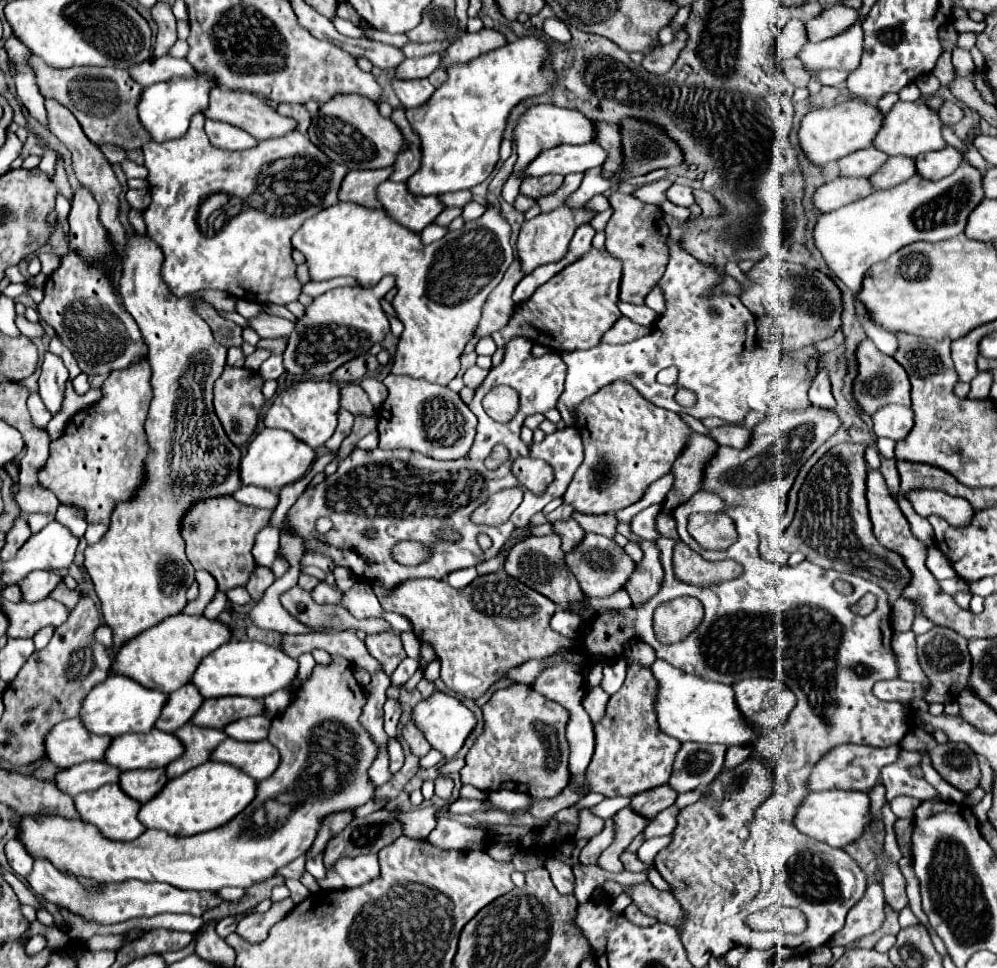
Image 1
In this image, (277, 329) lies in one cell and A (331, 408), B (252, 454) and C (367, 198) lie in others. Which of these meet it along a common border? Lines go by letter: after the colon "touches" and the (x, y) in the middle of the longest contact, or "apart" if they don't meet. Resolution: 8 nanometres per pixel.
A: apart
B: apart
C: apart

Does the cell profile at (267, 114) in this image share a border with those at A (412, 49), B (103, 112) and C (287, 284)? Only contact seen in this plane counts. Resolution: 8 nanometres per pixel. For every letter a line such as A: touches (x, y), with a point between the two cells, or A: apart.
A: apart
B: apart
C: touches (277, 137)

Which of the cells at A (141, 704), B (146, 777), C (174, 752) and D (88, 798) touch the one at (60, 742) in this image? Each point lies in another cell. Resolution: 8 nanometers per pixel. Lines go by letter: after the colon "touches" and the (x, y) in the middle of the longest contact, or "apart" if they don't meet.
A: touches (92, 731)
B: apart
C: touches (108, 748)
D: apart

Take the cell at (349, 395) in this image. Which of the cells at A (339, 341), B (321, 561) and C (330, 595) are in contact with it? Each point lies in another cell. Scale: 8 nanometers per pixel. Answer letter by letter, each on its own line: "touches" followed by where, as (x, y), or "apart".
A: apart
B: apart
C: apart

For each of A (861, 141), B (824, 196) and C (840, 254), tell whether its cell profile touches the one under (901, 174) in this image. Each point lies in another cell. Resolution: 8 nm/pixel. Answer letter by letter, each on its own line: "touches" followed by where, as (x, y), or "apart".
A: apart
B: touches (871, 182)
C: touches (896, 184)

